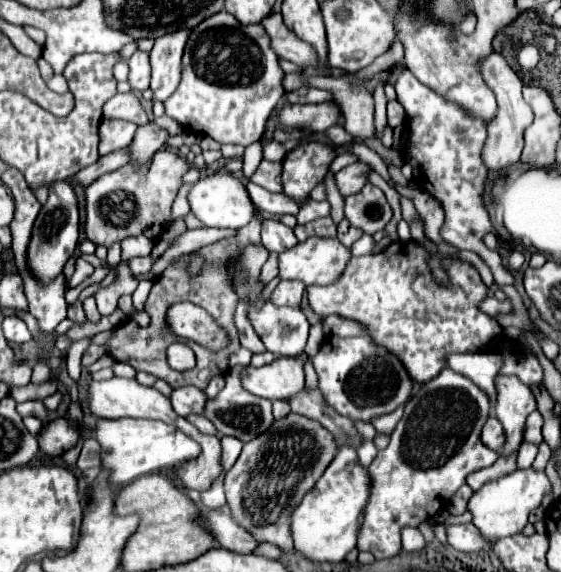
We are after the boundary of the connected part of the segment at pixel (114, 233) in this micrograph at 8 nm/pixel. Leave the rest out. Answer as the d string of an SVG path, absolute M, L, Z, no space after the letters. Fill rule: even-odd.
M161 149L151 157L145 173L139 171L137 163L129 163L109 175L101 175L85 191L87 197L87 223L85 233L95 245L111 247L113 243L131 237L145 235L151 241L159 241L163 233L173 225L171 205L183 185L183 175L191 165L169 149Z

